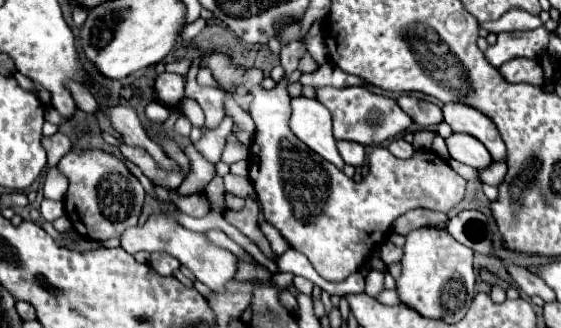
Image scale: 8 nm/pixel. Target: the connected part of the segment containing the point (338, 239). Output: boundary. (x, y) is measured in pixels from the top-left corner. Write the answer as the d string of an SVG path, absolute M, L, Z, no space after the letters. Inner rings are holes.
M321 35L309 39L307 45L305 41L307 37L281 45L285 77L277 83L277 87L270 77L263 79L259 69L247 69L233 63L227 53L201 55L199 67L209 67L221 87L245 87L245 91L249 91L253 97L249 111L255 121L255 139L249 155L249 177L259 195L265 221L271 223L295 251L301 251L323 279L341 283L351 273L359 271L369 255L385 243L385 237L399 215L415 208L447 213L461 203L467 182L431 151L415 151L411 159L399 159L391 151L375 147L375 151L369 155L367 177L361 183L355 183L335 165L299 141L289 127L291 97L285 93L285 79L297 69L307 51L319 65L329 61ZM449 195L457 199L449 199Z

